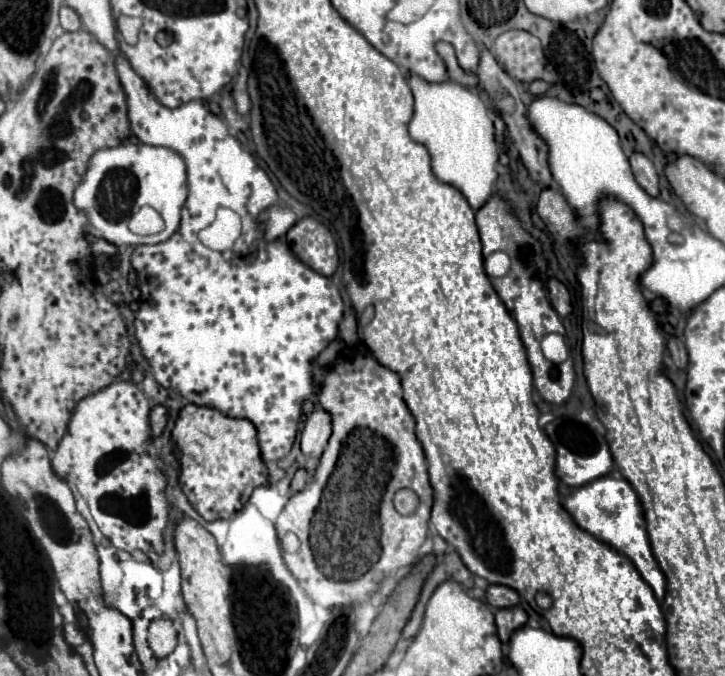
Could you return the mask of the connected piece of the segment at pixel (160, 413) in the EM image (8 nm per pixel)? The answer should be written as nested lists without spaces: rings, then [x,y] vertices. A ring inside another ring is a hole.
[[[154,406],[152,412],[150,412],[150,430],[152,430],[152,438],[158,438],[164,426],[166,426],[166,408],[164,408],[164,406]]]

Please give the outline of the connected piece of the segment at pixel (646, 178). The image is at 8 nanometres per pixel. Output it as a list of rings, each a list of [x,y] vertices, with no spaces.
[[[632,154],[630,166],[636,176],[636,182],[646,190],[646,194],[656,198],[660,194],[660,188],[658,188],[658,172],[656,172],[652,160],[644,154]]]

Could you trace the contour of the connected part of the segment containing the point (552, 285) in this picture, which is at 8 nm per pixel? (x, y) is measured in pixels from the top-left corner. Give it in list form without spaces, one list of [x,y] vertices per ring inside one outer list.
[[[552,278],[548,282],[548,294],[550,294],[550,302],[552,302],[554,310],[562,318],[566,318],[566,316],[572,314],[572,298],[570,298],[570,292],[568,292],[568,288],[560,280]]]

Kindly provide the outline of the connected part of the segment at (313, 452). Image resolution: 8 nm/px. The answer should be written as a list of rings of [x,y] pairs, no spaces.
[[[318,406],[308,416],[304,430],[302,430],[302,440],[300,440],[302,454],[304,454],[304,466],[310,472],[314,472],[318,458],[322,456],[322,450],[326,448],[330,434],[332,434],[332,418],[324,408]]]

